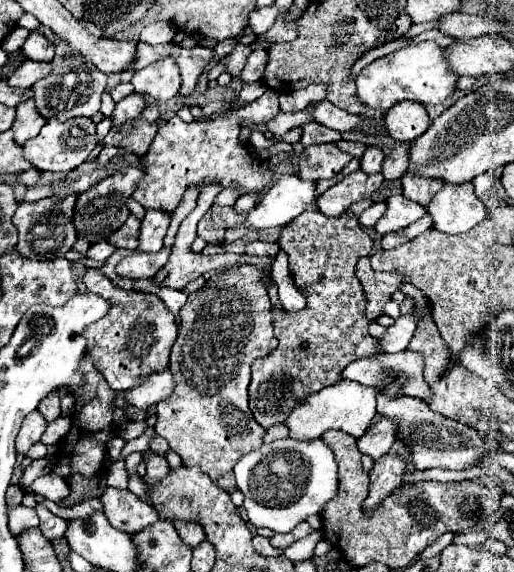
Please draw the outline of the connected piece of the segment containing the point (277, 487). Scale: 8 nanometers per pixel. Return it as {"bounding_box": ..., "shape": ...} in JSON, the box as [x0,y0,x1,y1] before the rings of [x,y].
{"bounding_box":[233,439,337,533],"shape":[[[277,439],[267,445],[261,445],[255,451],[249,451],[243,455],[237,465],[233,467],[237,489],[243,493],[243,509],[247,515],[247,521],[253,527],[267,527],[275,533],[289,533],[297,523],[307,521],[311,515],[321,515],[325,505],[337,495],[337,461],[333,457],[333,451],[329,445],[325,445],[323,439]]]}

